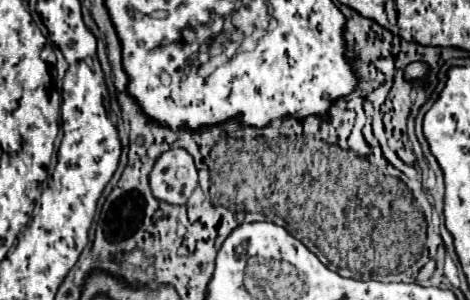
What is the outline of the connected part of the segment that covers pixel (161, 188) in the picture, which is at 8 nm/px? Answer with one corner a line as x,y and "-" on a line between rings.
181,147
165,151
157,159
149,181
157,199
171,205
187,203
189,195
197,187
197,169
193,157

